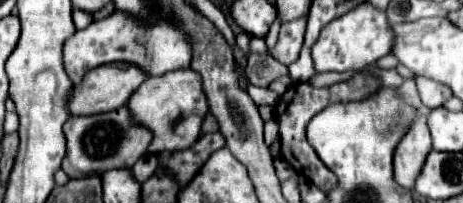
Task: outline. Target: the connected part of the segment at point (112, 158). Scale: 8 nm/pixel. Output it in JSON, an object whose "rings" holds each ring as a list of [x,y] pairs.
{"rings":[[[127,107],[89,117],[69,117],[69,123],[63,125],[63,133],[67,139],[67,153],[61,169],[69,177],[85,177],[109,169],[129,169],[147,153],[151,143],[151,133],[145,127],[133,125]]]}

